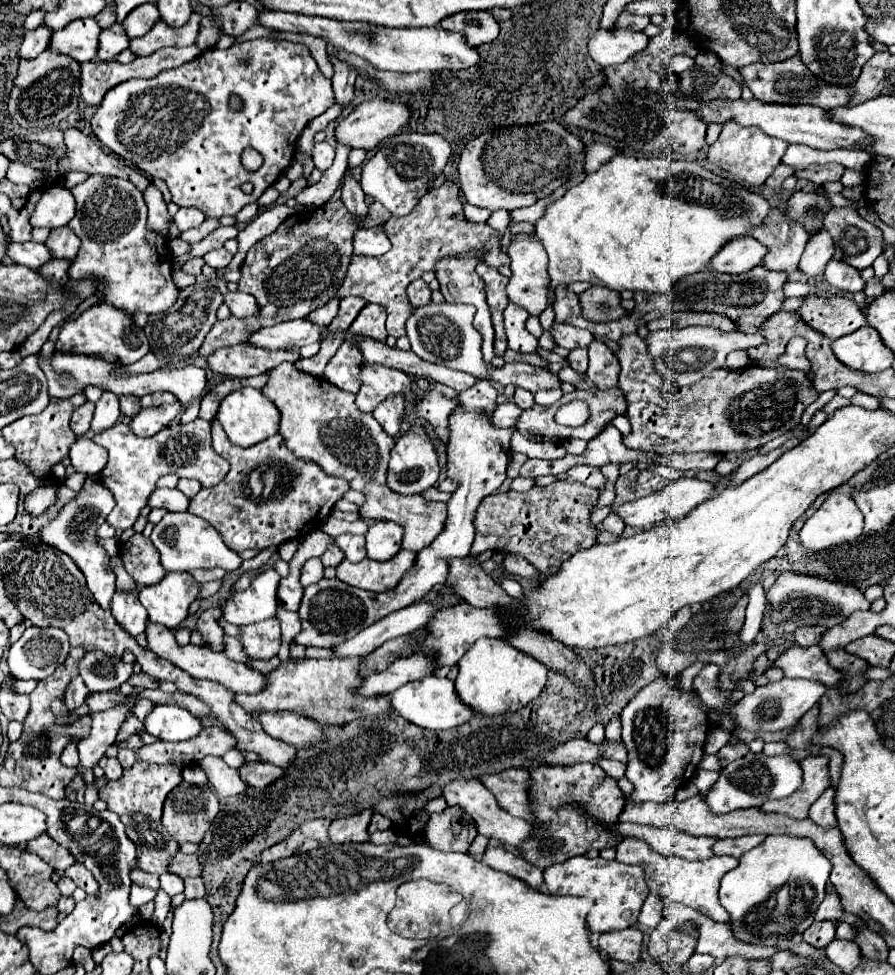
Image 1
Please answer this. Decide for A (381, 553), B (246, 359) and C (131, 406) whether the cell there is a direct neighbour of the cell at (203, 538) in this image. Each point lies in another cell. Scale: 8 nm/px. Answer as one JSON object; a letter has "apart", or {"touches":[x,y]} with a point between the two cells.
{"A":"apart","B":"apart","C":"apart"}

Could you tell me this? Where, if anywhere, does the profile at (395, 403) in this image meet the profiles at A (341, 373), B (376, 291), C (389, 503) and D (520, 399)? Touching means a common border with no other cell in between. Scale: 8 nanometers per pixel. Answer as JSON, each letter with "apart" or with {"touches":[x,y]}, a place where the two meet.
{"A":"apart","B":"apart","C":{"touches":[381,426]},"D":"apart"}

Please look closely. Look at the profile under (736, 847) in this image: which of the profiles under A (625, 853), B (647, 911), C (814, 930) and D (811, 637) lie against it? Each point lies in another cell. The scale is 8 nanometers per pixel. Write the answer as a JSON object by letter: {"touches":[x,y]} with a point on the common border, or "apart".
{"A":{"touches":[727,855]},"B":"apart","C":"apart","D":"apart"}

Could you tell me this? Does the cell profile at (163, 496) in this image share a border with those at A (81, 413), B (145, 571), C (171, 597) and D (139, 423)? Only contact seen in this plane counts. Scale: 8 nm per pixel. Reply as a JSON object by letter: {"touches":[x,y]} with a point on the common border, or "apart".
{"A":"apart","B":"apart","C":"apart","D":"apart"}

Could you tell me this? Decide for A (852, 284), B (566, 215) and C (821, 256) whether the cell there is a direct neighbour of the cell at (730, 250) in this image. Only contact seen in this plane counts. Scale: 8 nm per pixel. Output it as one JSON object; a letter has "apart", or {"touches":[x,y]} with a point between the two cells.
{"A":"apart","B":{"touches":[723,246]},"C":"apart"}

